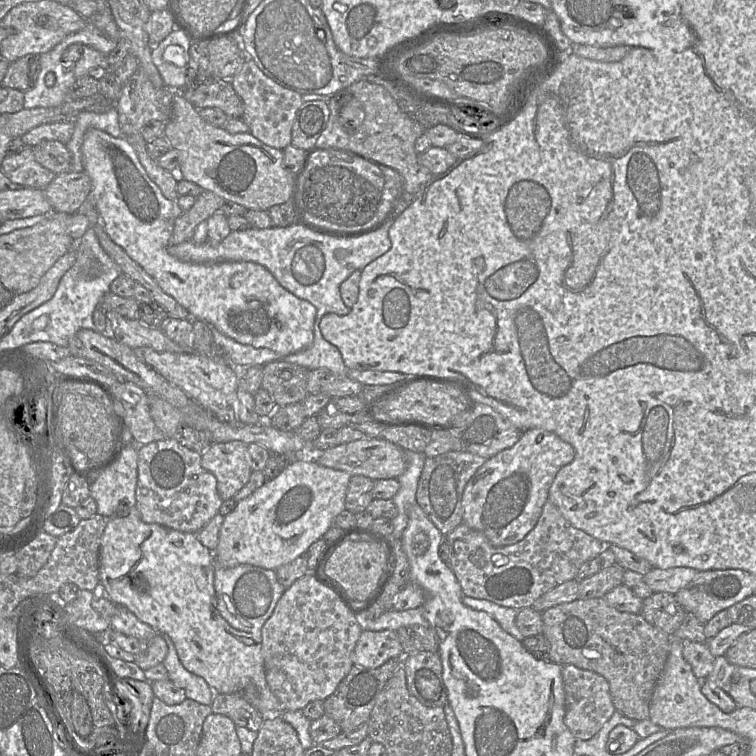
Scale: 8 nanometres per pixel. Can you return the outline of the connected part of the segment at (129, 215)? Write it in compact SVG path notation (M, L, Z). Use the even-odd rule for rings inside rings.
M89 129L82 143L84 171L92 182L91 198L108 236L134 260L158 286L190 314L238 343L267 348L287 356L310 347L314 340L316 308L283 288L263 266L254 262L190 263L168 253L175 220L183 213L177 201L165 198L150 179L137 153L125 137L113 137L99 129Z

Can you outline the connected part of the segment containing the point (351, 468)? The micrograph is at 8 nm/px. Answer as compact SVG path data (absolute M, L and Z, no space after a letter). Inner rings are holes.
M384 438L360 439L340 444L324 452L317 452L314 461L325 467L348 472L352 476L362 475L372 480L397 479L406 469L404 449Z

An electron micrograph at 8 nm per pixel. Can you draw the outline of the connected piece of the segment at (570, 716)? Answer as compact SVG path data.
M570 664L562 666L562 679L566 703L564 723L575 739L588 740L602 728L615 712L609 684L601 675Z

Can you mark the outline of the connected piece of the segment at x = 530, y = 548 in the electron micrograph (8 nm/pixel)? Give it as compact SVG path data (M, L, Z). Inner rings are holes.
M547 500L534 528L519 542L496 547L487 537L465 523L445 536L450 547L449 567L459 581L463 594L491 601L517 611L531 607L543 594L557 585L575 579L580 566L596 558L605 544L574 527Z

